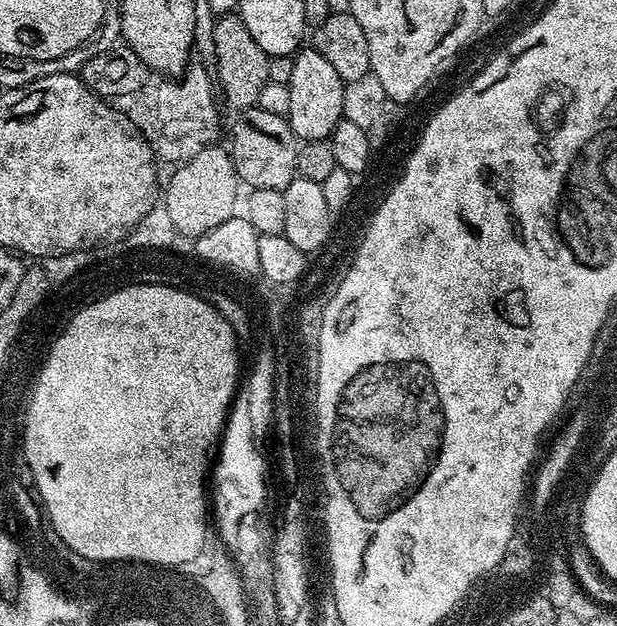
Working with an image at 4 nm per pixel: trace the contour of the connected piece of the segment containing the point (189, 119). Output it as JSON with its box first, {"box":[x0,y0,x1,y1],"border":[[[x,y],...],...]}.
{"box":[154,63,220,166],"border":[[[193,63],[183,76],[164,82],[160,89],[155,89],[154,97],[158,126],[154,152],[163,163],[165,160],[171,166],[179,166],[194,158],[194,154],[213,147],[215,140],[212,139],[220,128],[220,112],[216,109],[218,92],[209,69],[203,63]]]}

